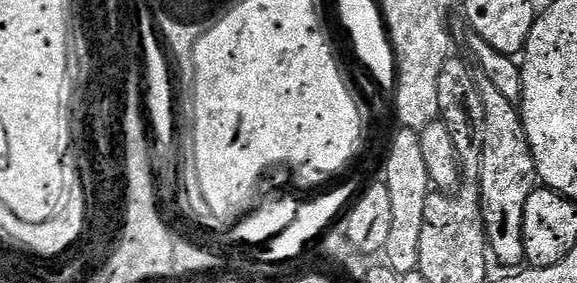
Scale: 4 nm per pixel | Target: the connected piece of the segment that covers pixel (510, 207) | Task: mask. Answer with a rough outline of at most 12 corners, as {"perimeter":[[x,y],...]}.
{"perimeter":[[478,82],[479,210],[487,247],[524,264],[537,187],[520,106]]}

